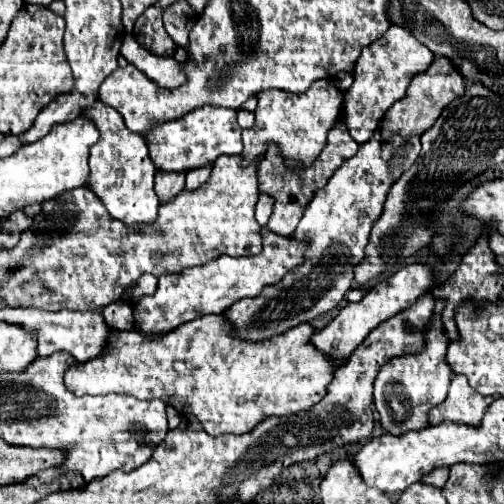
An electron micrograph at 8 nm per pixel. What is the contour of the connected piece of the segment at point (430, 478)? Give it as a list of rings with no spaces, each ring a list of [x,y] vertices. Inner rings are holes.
[[[448,468],[434,470],[434,472],[426,474],[426,478],[422,478],[422,482],[424,482],[424,484],[428,484],[428,486],[434,486],[434,488],[444,488],[446,480],[448,480]]]

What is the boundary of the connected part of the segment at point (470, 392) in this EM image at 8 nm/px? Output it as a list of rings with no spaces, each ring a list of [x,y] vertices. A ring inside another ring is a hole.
[[[454,376],[450,390],[448,390],[448,398],[432,408],[428,412],[428,422],[430,426],[436,426],[438,422],[450,418],[468,426],[478,426],[478,422],[482,422],[482,416],[486,412],[486,408],[494,402],[496,398],[490,396],[482,396],[478,394],[462,376]]]

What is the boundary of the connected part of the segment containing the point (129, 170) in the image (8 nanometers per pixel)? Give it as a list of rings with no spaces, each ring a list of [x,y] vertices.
[[[96,100],[96,104],[82,110],[82,116],[90,118],[94,126],[100,132],[100,138],[94,146],[90,146],[90,176],[88,176],[88,188],[102,200],[108,214],[124,224],[152,224],[158,216],[158,196],[154,192],[154,164],[150,162],[146,140],[128,130],[124,124],[124,118],[108,104]]]

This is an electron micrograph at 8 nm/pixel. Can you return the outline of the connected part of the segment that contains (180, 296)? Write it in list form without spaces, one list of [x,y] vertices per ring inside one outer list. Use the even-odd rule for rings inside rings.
[[[262,228],[262,238],[264,250],[258,256],[248,258],[222,256],[216,258],[214,262],[208,262],[206,266],[182,270],[182,274],[162,274],[158,278],[158,290],[152,296],[140,298],[134,304],[134,328],[148,334],[162,334],[204,314],[222,314],[234,302],[258,296],[264,286],[278,282],[278,278],[284,278],[284,274],[290,272],[294,266],[302,264],[306,250],[304,242],[282,238],[270,232],[268,228]]]

